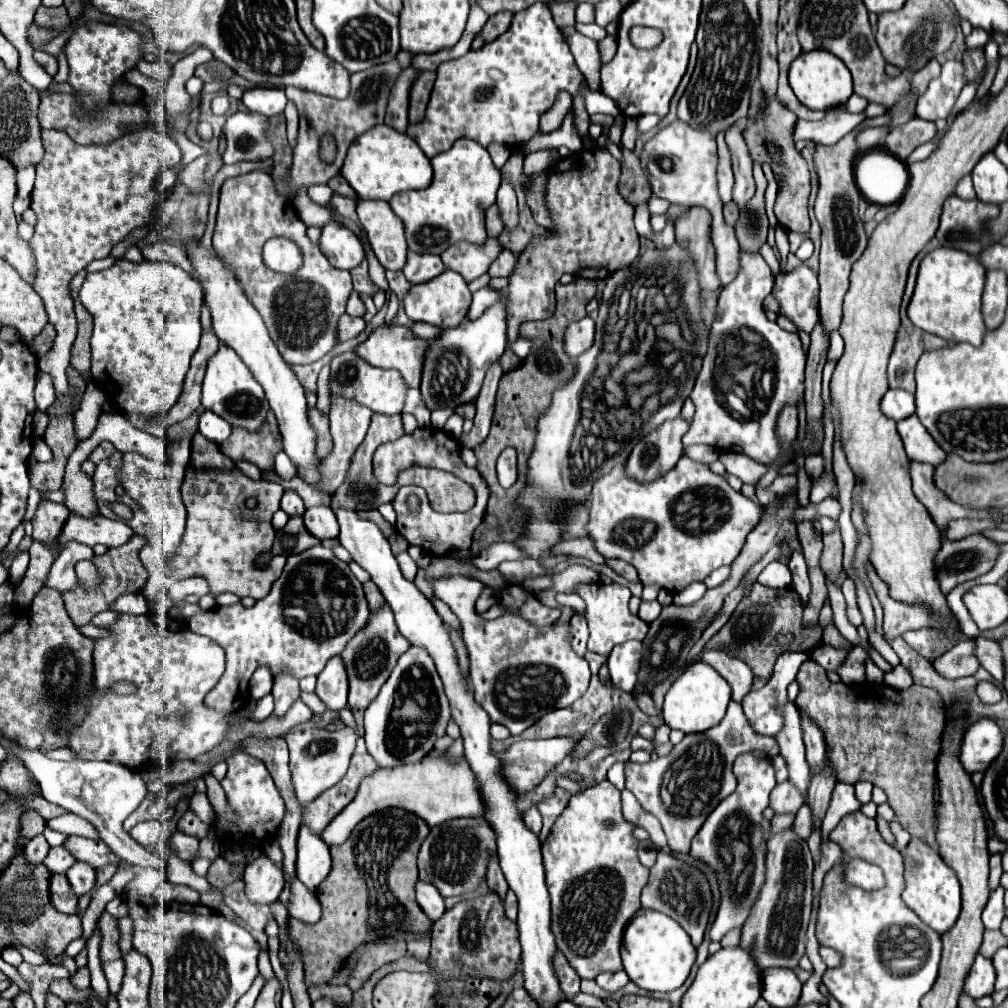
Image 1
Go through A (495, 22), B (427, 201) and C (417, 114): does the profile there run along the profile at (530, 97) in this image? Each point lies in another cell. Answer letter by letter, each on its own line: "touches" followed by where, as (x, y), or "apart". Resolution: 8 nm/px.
A: touches (497, 37)
B: touches (456, 140)
C: touches (427, 103)

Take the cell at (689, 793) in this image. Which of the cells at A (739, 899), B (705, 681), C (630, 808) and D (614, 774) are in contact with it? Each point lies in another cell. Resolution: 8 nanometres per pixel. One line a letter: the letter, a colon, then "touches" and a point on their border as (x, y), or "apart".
A: touches (722, 800)
B: touches (714, 726)
C: touches (650, 813)
D: touches (624, 776)

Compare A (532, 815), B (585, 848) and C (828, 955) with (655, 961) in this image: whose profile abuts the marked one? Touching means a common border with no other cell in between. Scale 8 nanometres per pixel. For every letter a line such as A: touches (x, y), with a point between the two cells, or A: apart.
A: apart
B: touches (622, 940)
C: apart

